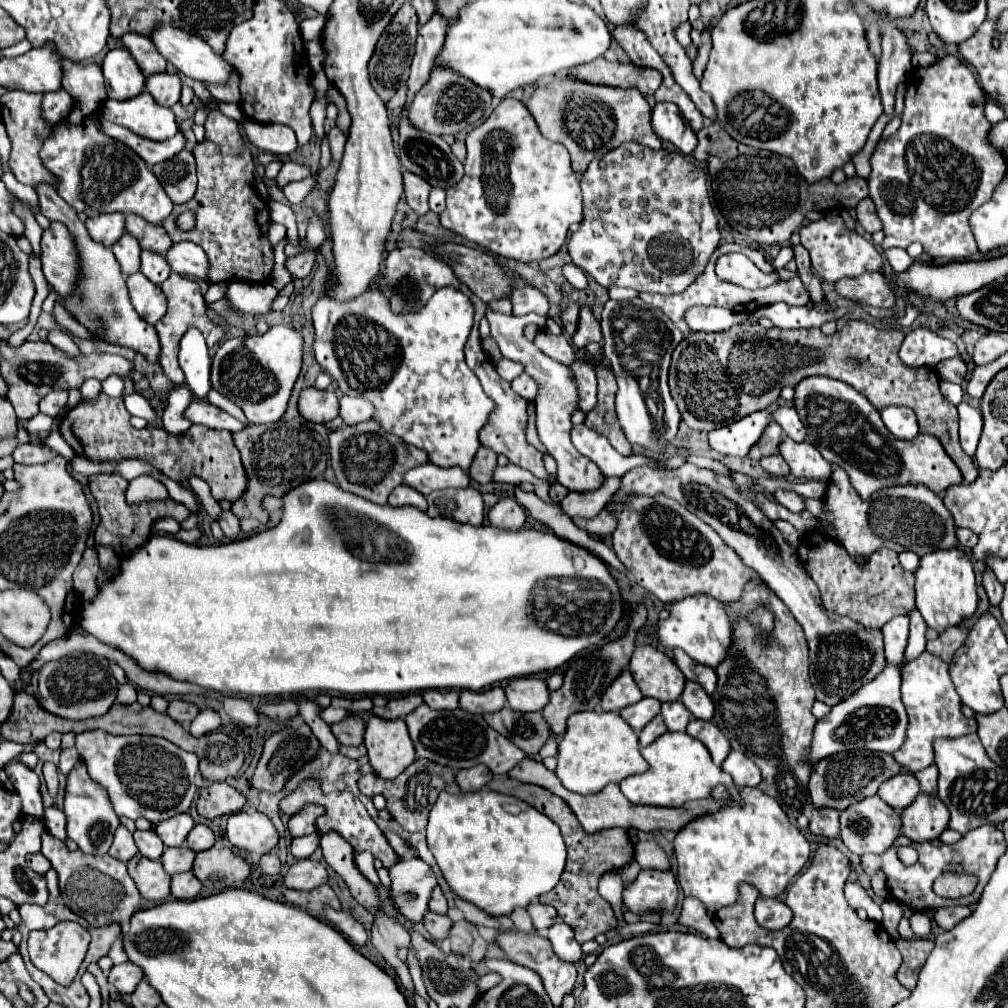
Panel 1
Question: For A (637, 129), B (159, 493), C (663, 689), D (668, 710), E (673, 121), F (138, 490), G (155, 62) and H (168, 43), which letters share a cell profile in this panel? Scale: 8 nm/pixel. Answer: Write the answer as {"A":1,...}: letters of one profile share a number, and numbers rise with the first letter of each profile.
{"A":1,"B":2,"C":3,"D":4,"E":5,"F":2,"G":6,"H":7}

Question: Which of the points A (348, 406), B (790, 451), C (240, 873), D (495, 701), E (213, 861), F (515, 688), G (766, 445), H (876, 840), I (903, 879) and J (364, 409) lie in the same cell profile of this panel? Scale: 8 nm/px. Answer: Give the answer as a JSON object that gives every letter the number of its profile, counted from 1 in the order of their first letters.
{"A":1,"B":2,"C":3,"D":4,"E":3,"F":5,"G":6,"H":7,"I":8,"J":1}

